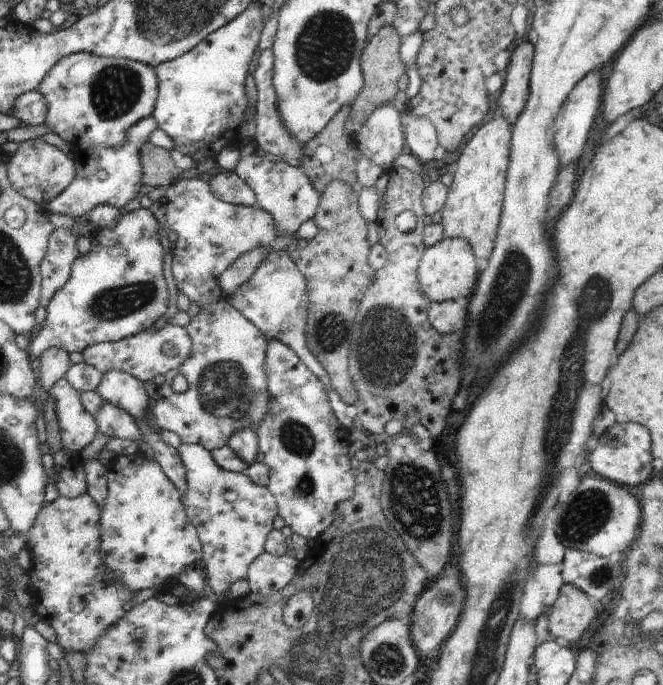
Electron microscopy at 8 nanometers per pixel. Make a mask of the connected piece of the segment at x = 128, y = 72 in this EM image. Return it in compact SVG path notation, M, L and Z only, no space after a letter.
M82 51L57 60L37 91L47 104L44 124L72 146L71 150L82 152L93 146L120 148L127 130L154 112L159 82L149 64Z

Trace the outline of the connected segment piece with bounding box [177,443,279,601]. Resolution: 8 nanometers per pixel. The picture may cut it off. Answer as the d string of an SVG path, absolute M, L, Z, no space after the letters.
M182 443L177 449L188 485L181 501L201 544L206 587L210 596L221 600L236 580L247 577L249 564L265 552L265 540L274 529L272 522L279 510L268 487L256 485L243 473L220 468L203 446Z

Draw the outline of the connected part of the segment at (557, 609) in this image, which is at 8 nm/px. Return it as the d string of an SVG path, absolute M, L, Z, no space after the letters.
M562 585L556 602L548 610L548 630L566 645L584 634L594 618L594 604L576 585Z

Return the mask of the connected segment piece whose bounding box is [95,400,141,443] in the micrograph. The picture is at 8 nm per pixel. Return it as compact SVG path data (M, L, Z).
M103 400L95 416L100 432L112 438L136 440L140 443L141 430L137 422L124 409Z

